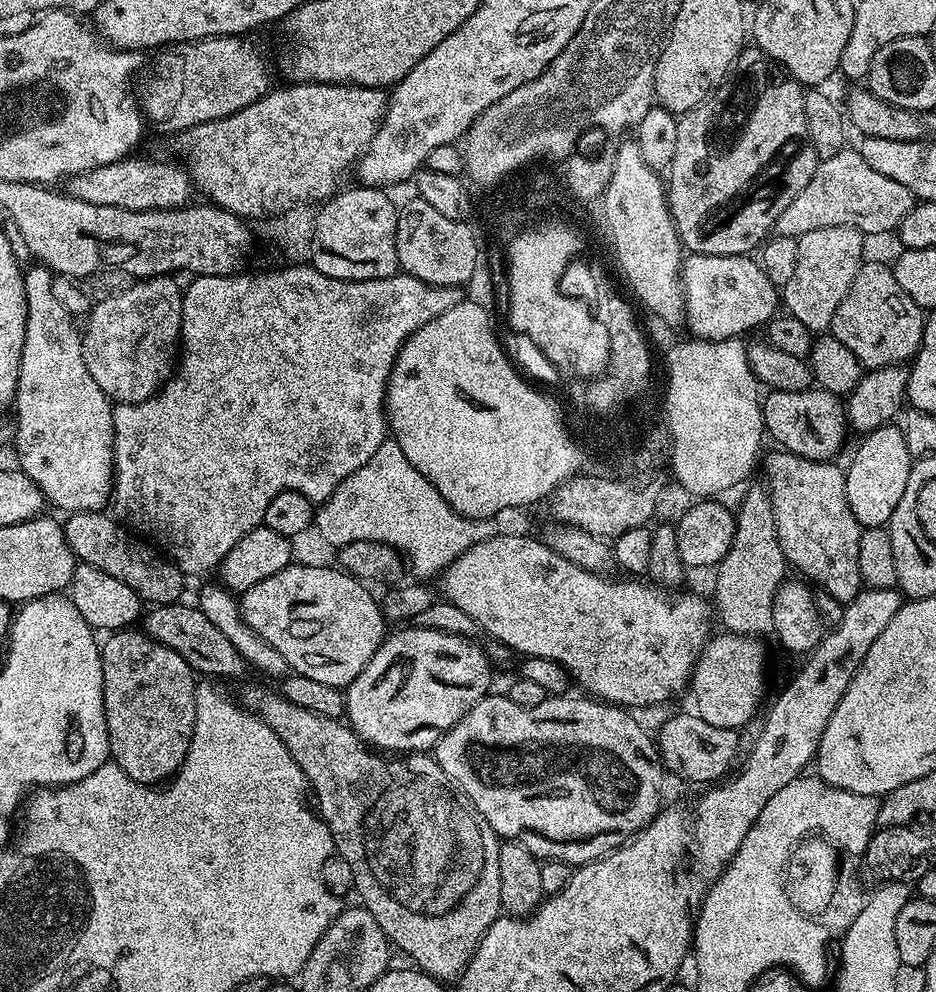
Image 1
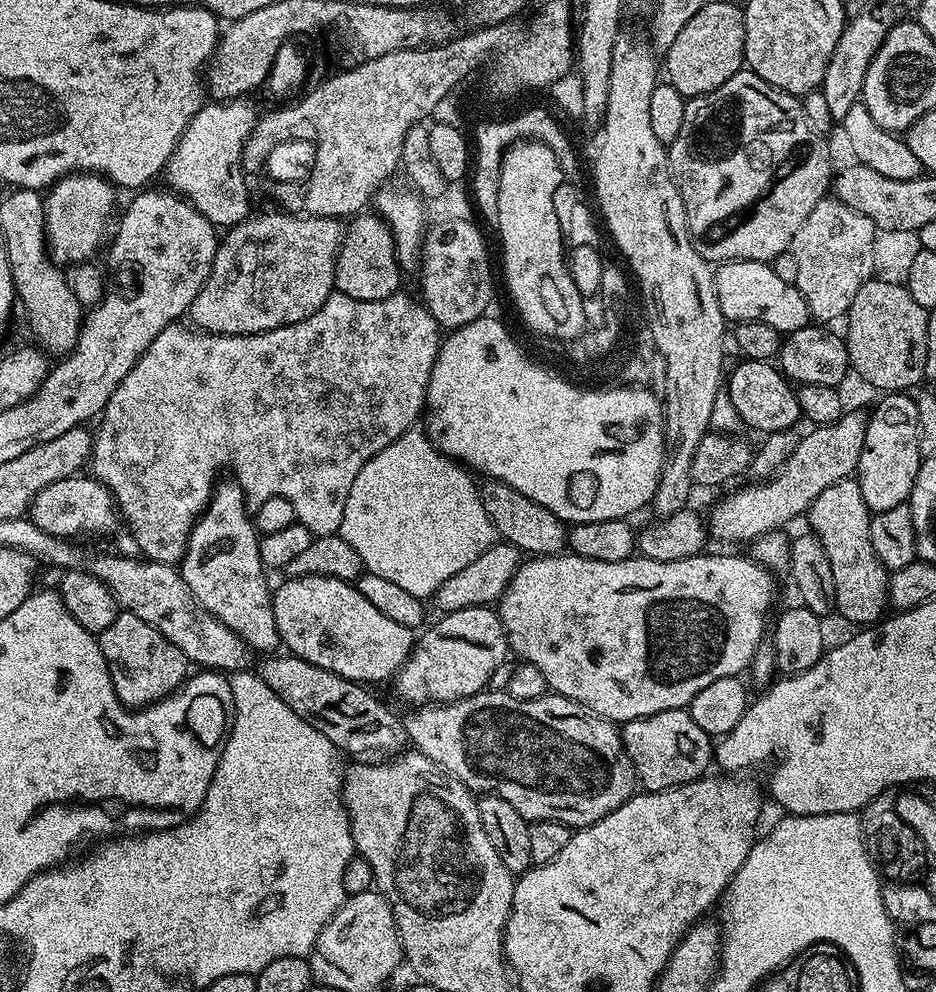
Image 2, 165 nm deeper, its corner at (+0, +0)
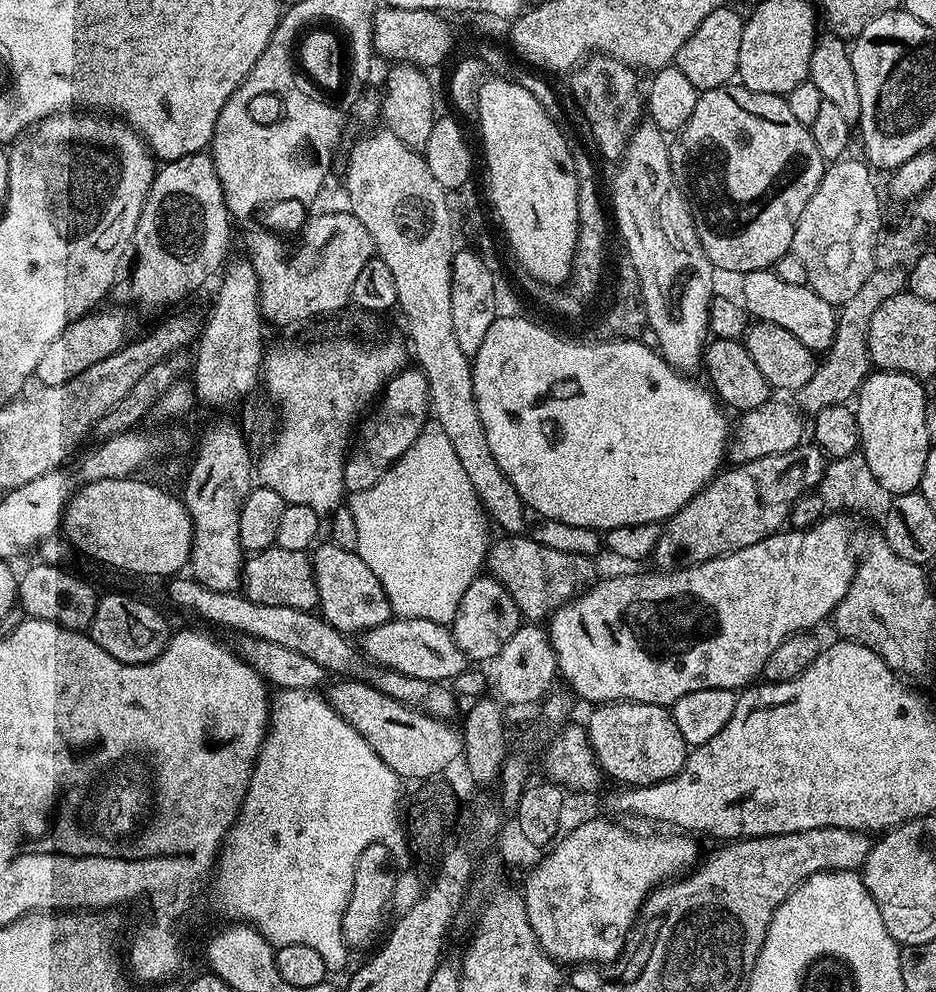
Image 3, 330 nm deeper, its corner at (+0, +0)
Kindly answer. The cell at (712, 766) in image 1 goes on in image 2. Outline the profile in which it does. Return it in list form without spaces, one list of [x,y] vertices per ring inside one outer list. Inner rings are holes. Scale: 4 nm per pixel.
[[[682,708],[662,710],[658,714],[650,714],[646,718],[629,720],[623,725],[624,752],[636,771],[639,787],[645,792],[661,792],[667,788],[676,788],[679,784],[689,784],[691,780],[698,780],[709,771],[708,763],[714,760],[714,740],[694,722],[694,718]]]

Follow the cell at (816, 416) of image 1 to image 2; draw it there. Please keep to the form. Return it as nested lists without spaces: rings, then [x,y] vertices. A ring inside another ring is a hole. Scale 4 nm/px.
[[[745,360],[739,361],[740,365],[736,369],[729,371],[726,376],[726,393],[733,403],[734,409],[740,416],[741,425],[746,429],[753,428],[759,434],[770,432],[787,432],[797,427],[796,423],[801,423],[802,413],[798,406],[796,388],[790,383],[787,376],[780,371],[775,363],[766,360]]]

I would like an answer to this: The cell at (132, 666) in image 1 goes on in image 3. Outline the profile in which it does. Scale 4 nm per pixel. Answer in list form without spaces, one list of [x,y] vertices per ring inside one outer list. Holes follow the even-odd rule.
[[[108,592],[100,596],[90,635],[102,650],[106,650],[106,654],[110,654],[110,658],[118,658],[118,662],[123,664],[149,664],[163,654],[170,639],[163,614],[154,605],[124,592]]]

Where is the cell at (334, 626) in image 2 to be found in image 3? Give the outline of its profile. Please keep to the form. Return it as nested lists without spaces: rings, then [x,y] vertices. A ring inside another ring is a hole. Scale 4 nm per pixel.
[[[393,618],[382,626],[374,626],[369,632],[363,633],[362,640],[364,640],[363,655],[373,665],[401,672],[410,678],[450,682],[458,674],[462,674],[462,670],[470,664],[464,651],[456,645],[451,627],[433,620]]]

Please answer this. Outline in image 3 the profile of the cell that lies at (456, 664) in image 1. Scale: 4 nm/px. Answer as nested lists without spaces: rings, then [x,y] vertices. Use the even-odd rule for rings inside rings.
[[[481,574],[474,582],[470,582],[466,594],[462,594],[462,602],[450,627],[456,645],[464,651],[469,661],[488,662],[498,655],[502,646],[506,646],[506,642],[510,642],[521,623],[522,617],[514,598],[510,598],[508,591],[497,580],[487,574]]]

